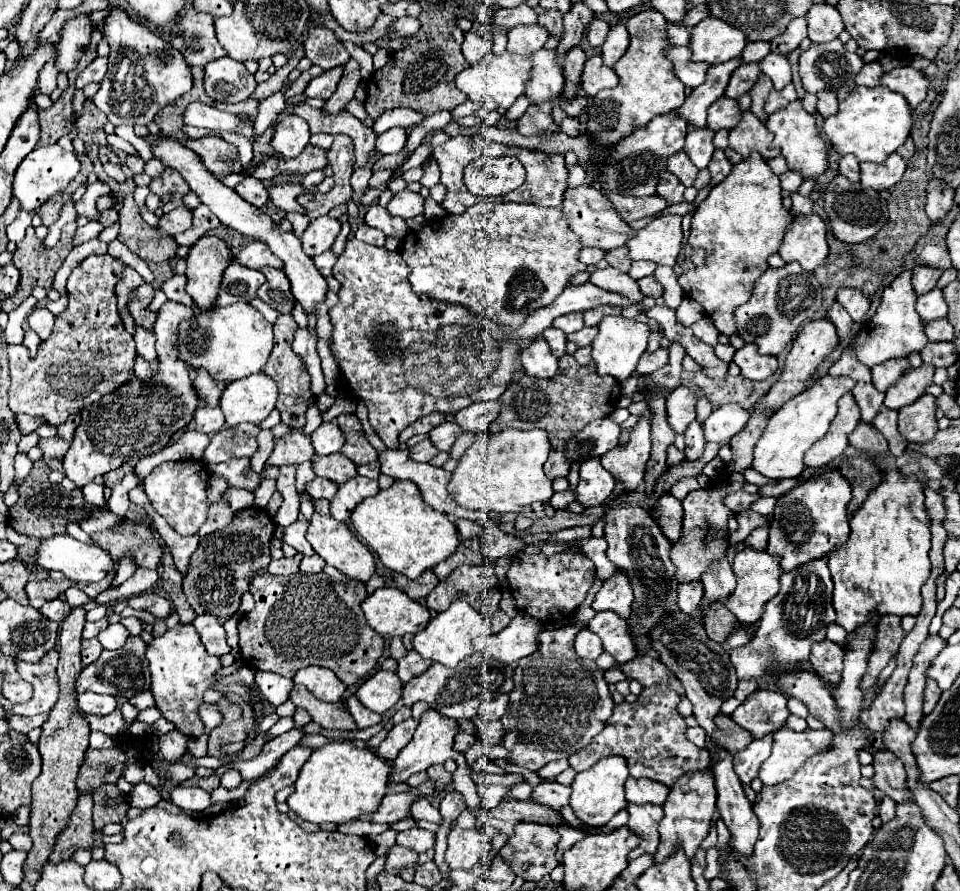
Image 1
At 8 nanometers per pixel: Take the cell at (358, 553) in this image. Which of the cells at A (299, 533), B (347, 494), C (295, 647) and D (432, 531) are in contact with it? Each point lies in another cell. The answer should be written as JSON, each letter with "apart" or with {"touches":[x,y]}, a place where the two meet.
{"A":{"touches":[307,539]},"B":{"touches":[337,519]},"C":{"touches":[356,581]},"D":{"touches":[361,539]}}

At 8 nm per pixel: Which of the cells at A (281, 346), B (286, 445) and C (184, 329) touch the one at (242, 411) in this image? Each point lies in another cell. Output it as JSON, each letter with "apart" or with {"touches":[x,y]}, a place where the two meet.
{"A":{"touches":[275,383]},"B":"apart","C":{"touches":[245,378]}}

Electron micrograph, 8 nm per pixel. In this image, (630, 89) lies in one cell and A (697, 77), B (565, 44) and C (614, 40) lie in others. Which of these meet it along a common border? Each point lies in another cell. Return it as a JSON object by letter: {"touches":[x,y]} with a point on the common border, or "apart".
{"A":{"touches":[671,66]},"B":"apart","C":{"touches":[627,46]}}

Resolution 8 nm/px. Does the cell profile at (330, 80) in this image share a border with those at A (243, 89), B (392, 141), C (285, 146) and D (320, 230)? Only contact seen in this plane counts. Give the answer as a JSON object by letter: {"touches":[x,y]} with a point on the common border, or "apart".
{"A":"apart","B":"apart","C":"apart","D":"apart"}

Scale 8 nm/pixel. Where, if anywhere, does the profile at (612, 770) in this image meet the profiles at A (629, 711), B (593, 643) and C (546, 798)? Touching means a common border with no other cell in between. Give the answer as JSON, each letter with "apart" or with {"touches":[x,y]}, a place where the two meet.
{"A":{"touches":[605,757]},"B":"apart","C":{"touches":[570,795]}}

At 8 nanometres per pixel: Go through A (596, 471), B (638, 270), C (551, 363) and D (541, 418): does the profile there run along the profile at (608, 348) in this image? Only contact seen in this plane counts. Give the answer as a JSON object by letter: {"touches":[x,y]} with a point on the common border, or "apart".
{"A":"apart","B":"apart","C":"apart","D":{"touches":[605,375]}}

